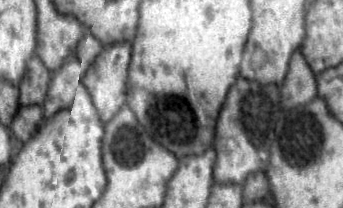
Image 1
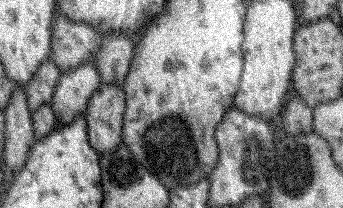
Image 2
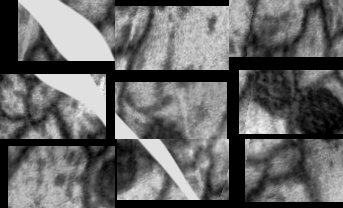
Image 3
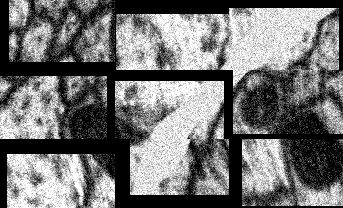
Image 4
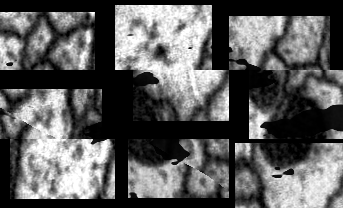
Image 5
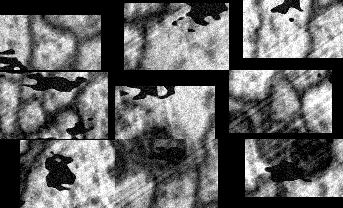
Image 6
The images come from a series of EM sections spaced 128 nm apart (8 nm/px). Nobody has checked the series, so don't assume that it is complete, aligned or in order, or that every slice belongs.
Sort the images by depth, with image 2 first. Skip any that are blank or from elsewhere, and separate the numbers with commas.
2, 6, 1, 3, 4, 5

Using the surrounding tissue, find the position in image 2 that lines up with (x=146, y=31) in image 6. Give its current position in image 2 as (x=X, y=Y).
(x=137, y=29)

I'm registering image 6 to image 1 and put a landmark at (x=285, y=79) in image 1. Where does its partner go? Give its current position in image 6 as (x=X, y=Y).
(x=267, y=87)

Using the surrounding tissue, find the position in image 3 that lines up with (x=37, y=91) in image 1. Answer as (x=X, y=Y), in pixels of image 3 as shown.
(x=20, y=107)

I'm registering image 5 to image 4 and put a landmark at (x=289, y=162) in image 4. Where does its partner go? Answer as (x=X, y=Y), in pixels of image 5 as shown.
(x=260, y=149)

